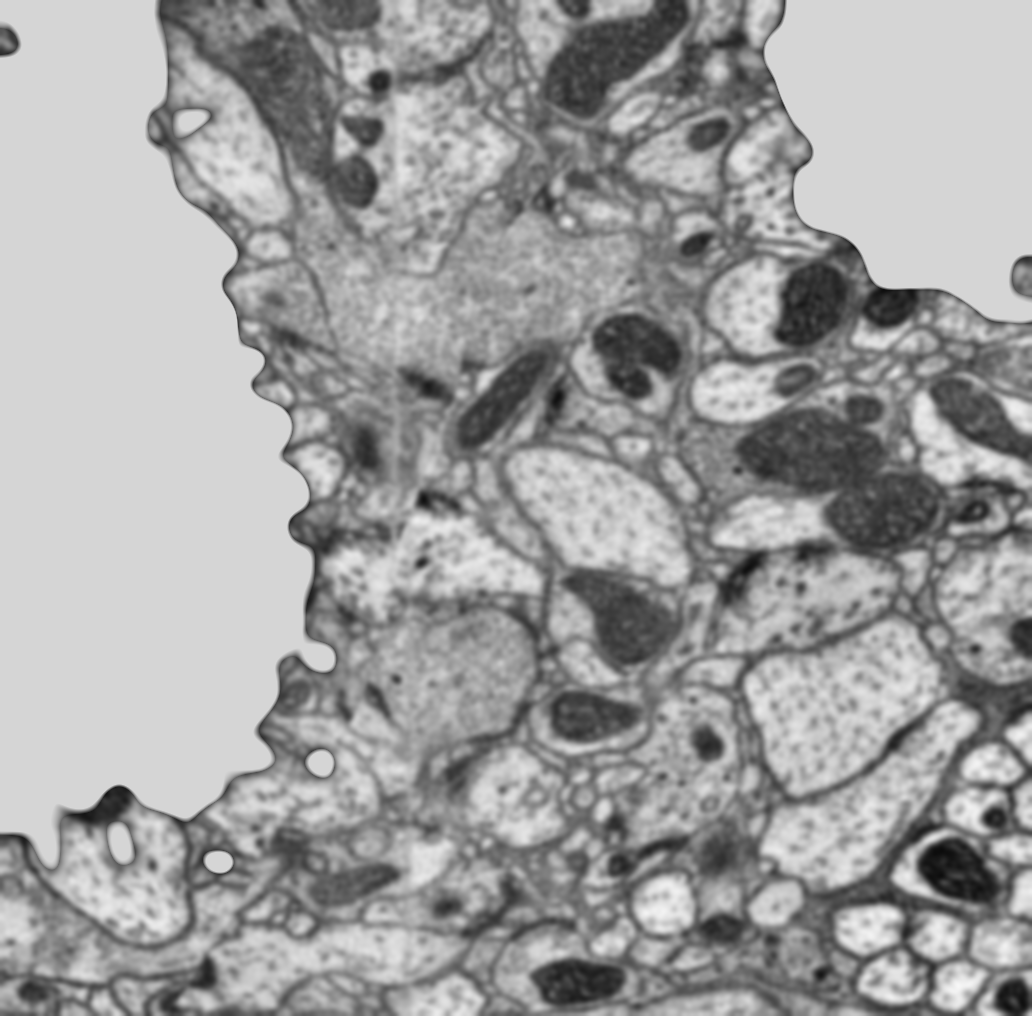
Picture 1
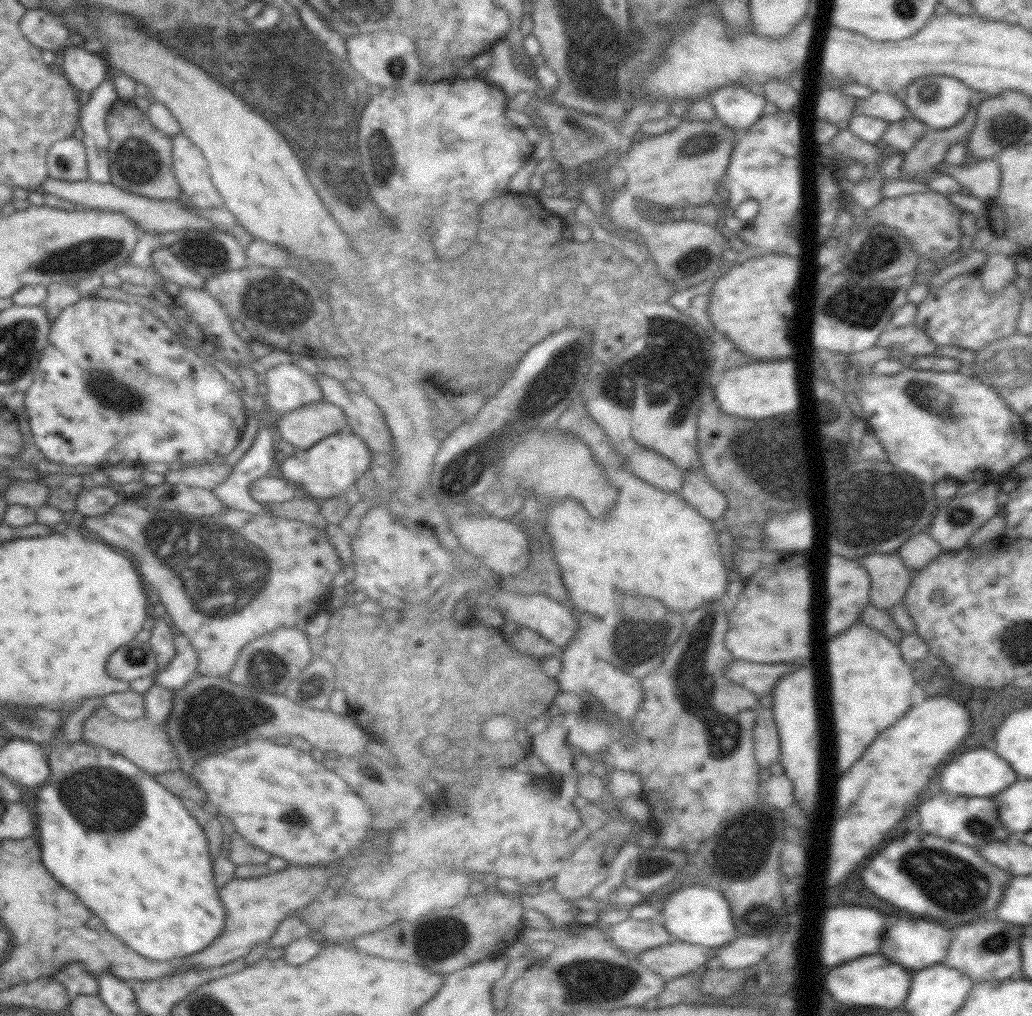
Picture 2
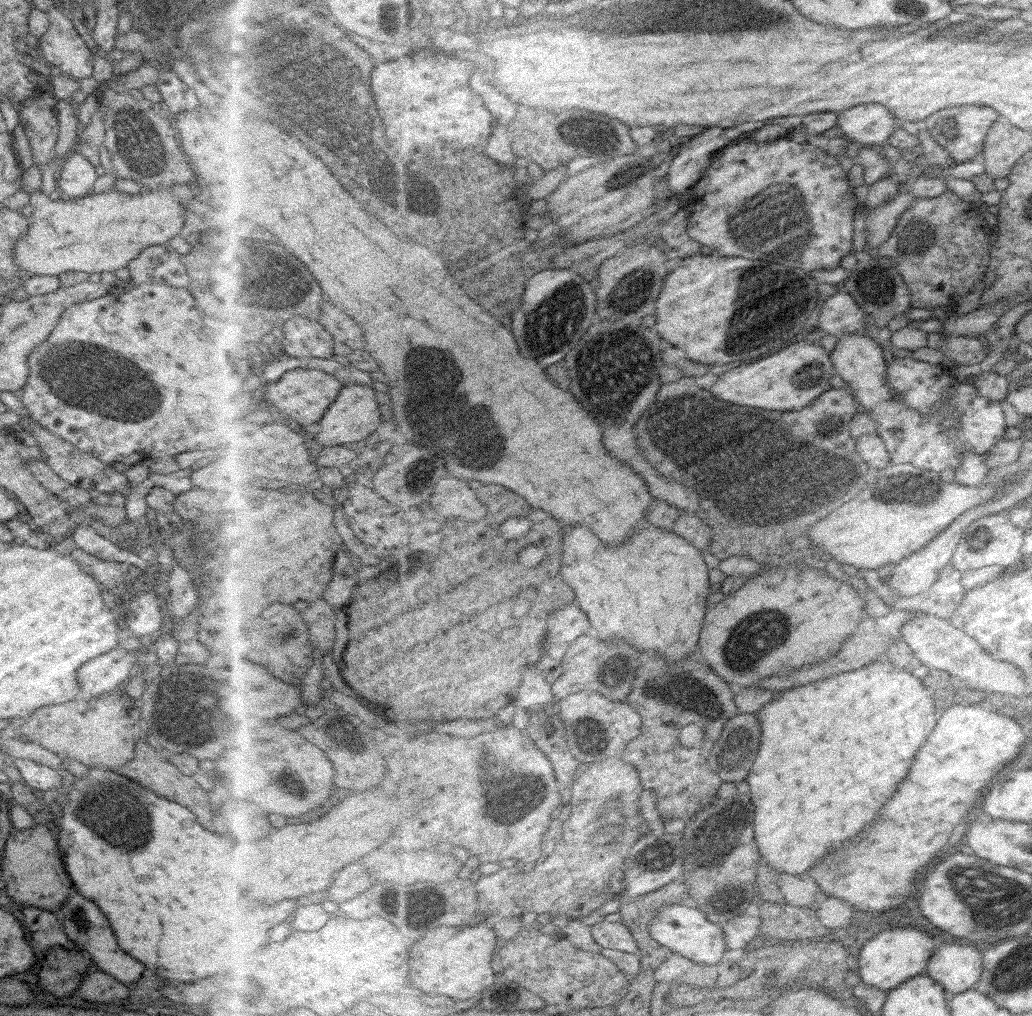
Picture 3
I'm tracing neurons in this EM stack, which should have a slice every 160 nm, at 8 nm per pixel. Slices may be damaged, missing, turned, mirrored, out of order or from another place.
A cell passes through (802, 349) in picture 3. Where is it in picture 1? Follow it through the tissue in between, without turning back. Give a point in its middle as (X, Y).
(735, 392)

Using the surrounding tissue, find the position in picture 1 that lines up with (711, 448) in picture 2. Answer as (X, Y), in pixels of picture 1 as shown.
(691, 446)

